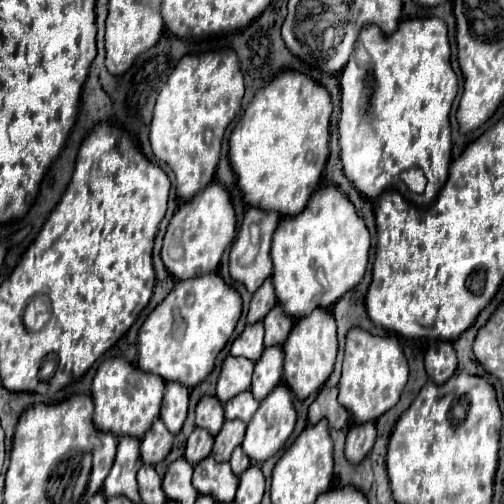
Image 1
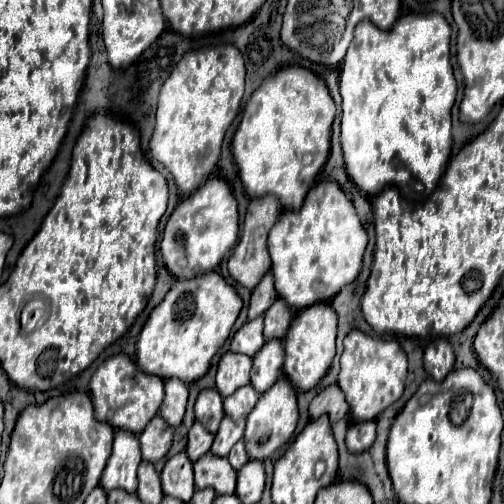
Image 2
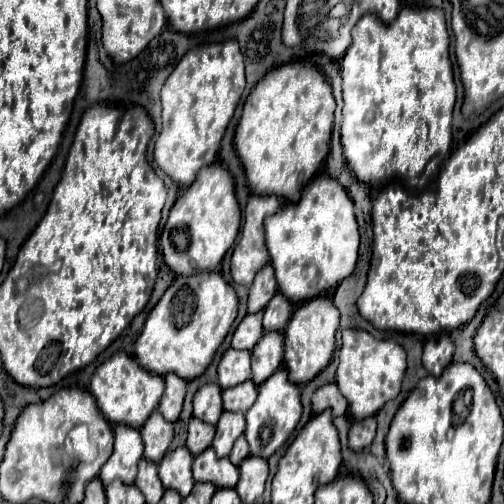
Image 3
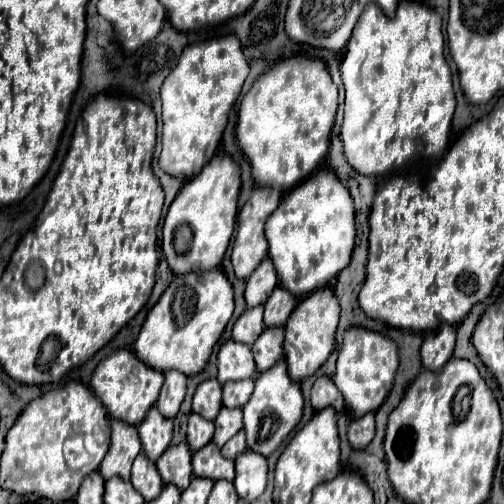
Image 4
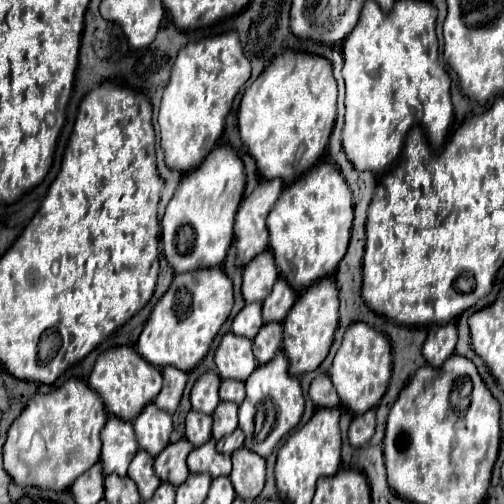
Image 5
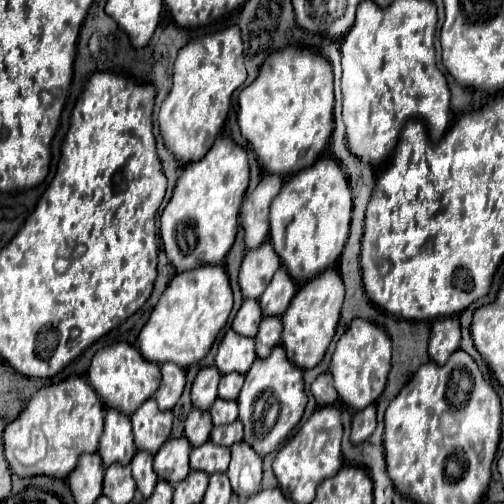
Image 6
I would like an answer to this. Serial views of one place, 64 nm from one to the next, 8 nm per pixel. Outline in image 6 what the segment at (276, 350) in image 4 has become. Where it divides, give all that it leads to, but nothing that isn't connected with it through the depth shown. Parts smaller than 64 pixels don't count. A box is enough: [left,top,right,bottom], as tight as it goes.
[254,316,282,358]

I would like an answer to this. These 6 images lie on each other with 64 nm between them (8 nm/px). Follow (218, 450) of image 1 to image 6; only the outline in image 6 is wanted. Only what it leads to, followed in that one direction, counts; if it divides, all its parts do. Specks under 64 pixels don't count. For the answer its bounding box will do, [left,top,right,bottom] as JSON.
[210,398,238,426]

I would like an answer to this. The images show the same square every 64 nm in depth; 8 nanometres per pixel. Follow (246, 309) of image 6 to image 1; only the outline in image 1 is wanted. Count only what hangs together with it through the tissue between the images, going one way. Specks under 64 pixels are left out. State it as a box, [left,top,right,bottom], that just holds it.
[230,322,264,360]

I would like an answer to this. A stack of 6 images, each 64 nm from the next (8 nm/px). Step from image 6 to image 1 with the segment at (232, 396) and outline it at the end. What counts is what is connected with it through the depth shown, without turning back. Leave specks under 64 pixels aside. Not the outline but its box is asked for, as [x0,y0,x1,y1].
[224,390,260,422]

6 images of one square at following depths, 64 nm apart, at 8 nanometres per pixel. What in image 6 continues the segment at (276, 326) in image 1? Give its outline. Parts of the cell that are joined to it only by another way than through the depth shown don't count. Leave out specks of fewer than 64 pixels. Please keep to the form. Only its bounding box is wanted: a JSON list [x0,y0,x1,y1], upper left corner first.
[260,266,296,316]

